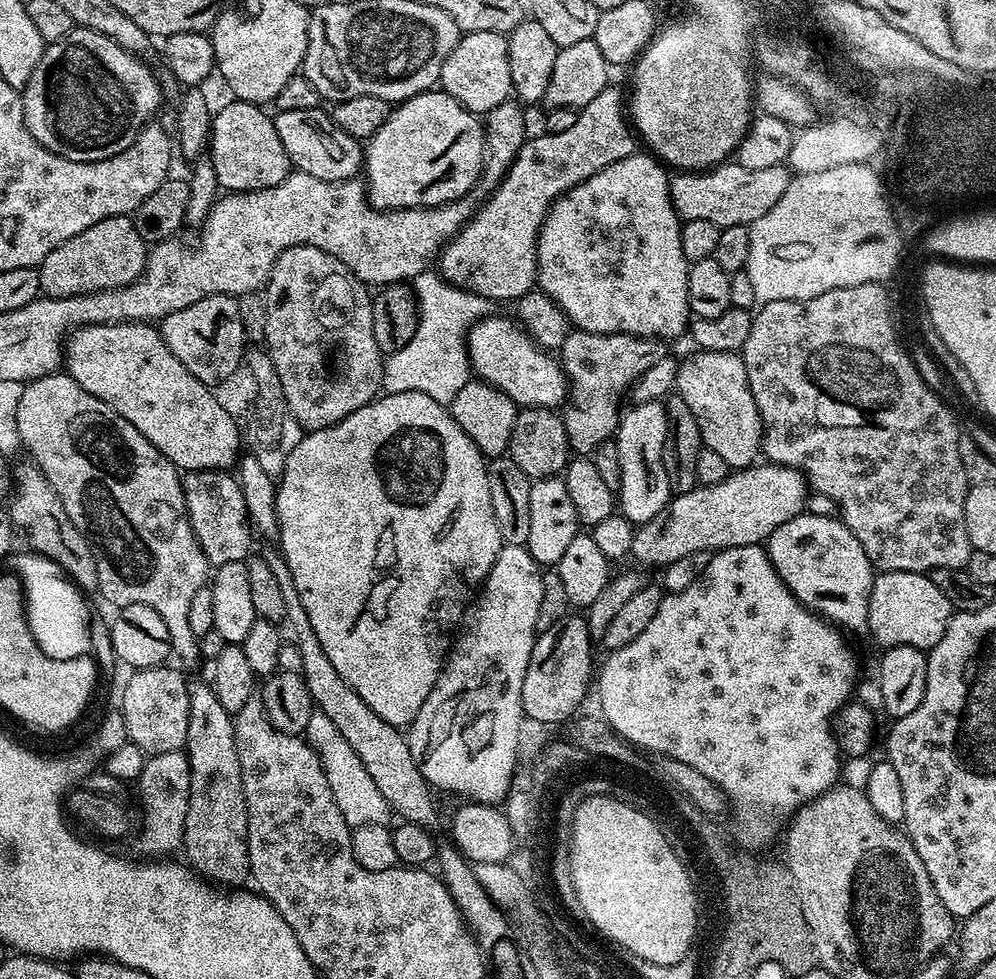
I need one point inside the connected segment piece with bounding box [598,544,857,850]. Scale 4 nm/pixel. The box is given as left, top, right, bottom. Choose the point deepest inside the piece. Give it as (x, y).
(734, 676)

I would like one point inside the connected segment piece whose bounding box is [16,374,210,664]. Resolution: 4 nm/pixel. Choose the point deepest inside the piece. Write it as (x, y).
(125, 496)

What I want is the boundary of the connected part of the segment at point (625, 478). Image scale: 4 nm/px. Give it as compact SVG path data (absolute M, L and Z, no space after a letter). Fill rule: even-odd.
M661 401L632 404L621 415L614 437L618 446L618 466L620 467L620 486L618 489L618 508L627 520L643 522L662 512L674 493L670 478L666 478L664 447L668 437L666 407Z

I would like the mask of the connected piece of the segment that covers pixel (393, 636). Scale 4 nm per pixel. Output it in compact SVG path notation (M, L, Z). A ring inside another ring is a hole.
M389 392L354 410L354 414L342 418L342 422L334 426L308 432L298 442L298 446L294 446L294 450L286 453L284 473L279 476L276 486L276 513L280 523L280 554L286 558L290 574L294 574L298 598L302 598L306 618L310 618L310 626L314 634L318 634L322 650L326 650L326 658L330 658L334 670L346 678L358 698L362 698L362 702L366 702L366 706L370 706L378 718L390 722L395 728L403 729L411 724L418 710L422 710L426 694L434 690L434 682L438 682L440 671L444 668L454 633L463 621L474 593L490 574L502 547L498 522L491 508L486 458L478 446L466 438L462 426L454 422L451 411L445 405L434 402L434 398L426 398L426 394Z

